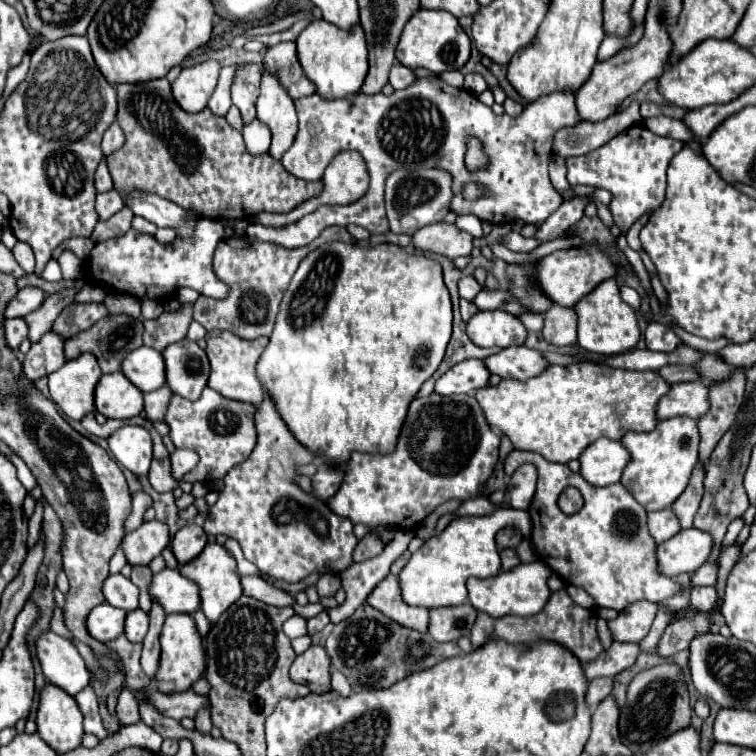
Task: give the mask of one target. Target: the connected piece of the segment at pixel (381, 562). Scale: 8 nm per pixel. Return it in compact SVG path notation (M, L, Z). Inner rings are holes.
M399 530L395 532L393 542L387 544L377 558L367 562L353 562L349 570L343 570L339 574L347 598L343 604L329 608L329 616L333 624L339 624L341 620L349 618L367 600L371 590L389 574L389 566L393 564L393 560L405 552L411 538L413 538L411 530Z

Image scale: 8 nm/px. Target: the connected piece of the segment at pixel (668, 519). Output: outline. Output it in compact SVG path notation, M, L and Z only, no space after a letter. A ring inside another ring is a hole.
M671 508L659 510L659 512L651 512L649 514L649 530L651 536L655 538L655 542L665 542L667 538L675 536L681 530L679 518L675 516L675 512Z

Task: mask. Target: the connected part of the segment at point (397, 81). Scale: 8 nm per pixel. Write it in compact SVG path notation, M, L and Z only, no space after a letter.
M397 64L391 68L391 74L389 74L389 82L393 88L407 88L415 82L415 72L403 64Z

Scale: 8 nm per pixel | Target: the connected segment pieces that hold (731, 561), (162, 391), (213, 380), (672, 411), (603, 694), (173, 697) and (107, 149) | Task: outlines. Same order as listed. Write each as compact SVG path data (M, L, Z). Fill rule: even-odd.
M729 546L727 550L723 550L723 554L719 556L719 580L717 580L717 590L719 590L719 596L723 598L723 586L725 586L725 580L727 580L727 574L731 572L731 568L735 566L739 558L739 546Z
M167 386L145 394L145 412L149 412L149 420L163 422L169 402L171 402L171 390Z
M213 330L207 332L205 336L207 340L207 356L211 362L211 376L209 376L209 388L213 388L215 392L219 392L225 398L231 400L239 400L239 402L247 402L257 406L259 402L263 402L265 398L265 388L257 376L257 362L269 342L267 336L255 338L255 340L243 340L231 332L221 332L221 330Z
M679 382L659 400L657 414L659 420L673 416L691 416L697 420L707 414L709 408L709 388L703 382Z
M595 678L589 682L587 690L587 704L595 708L603 698L607 698L613 690L613 678Z
M187 690L183 694L169 694L169 696L159 694L159 692L147 692L147 696L159 708L159 712L167 714L173 720L181 720L181 718L195 720L195 716L201 708L211 708L209 698L195 694L193 690Z
M113 122L113 124L107 128L107 132L103 134L103 144L101 144L103 154L105 154L105 156L113 154L115 150L119 150L119 148L123 146L123 142L125 142L123 130L121 130L121 126L119 126L117 122Z

